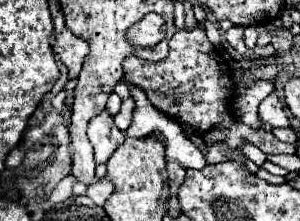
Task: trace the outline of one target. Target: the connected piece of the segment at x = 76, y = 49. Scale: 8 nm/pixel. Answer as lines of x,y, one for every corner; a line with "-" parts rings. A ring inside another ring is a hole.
64,29
62,33
56,35
54,53
58,53
62,63
68,67
68,77
76,79
82,69
84,57
88,55
88,41
82,37
76,37
70,29

